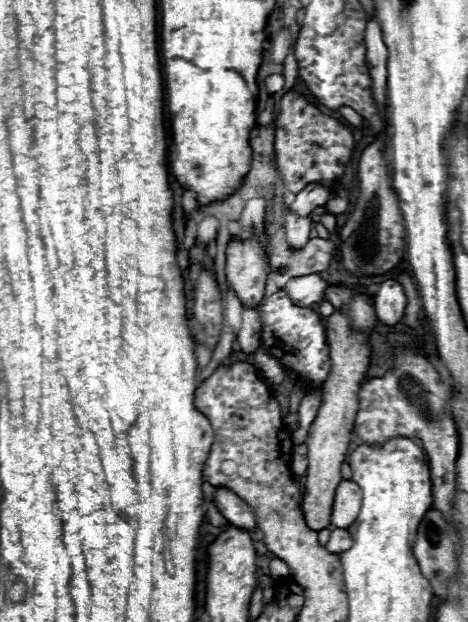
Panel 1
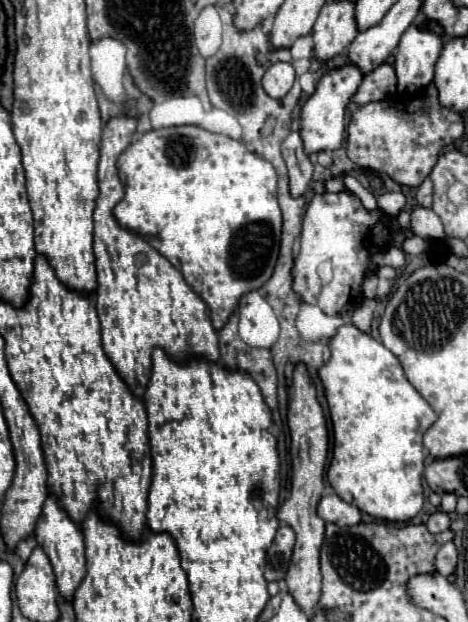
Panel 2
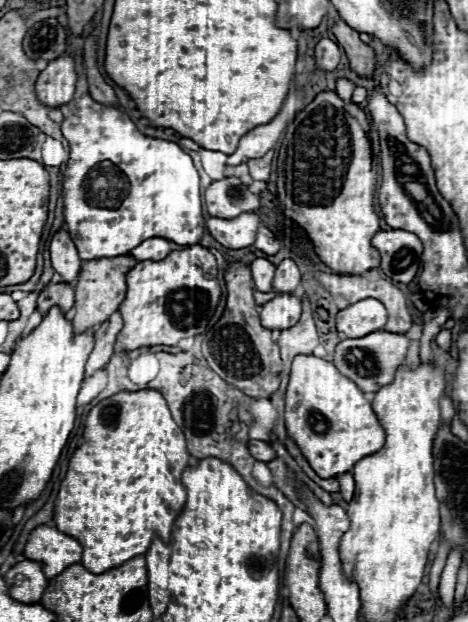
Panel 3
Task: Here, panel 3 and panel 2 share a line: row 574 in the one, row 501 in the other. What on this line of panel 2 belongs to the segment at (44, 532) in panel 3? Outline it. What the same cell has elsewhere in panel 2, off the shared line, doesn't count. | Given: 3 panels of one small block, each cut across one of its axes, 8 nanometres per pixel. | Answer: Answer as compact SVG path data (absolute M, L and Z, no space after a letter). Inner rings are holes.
M48 496L44 502L42 516L36 524L36 542L44 548L46 556L52 562L54 574L56 574L56 588L62 600L72 600L76 588L80 586L84 574L86 574L86 560L84 560L84 538L78 524L74 524L68 514L60 508L58 500L54 496Z

